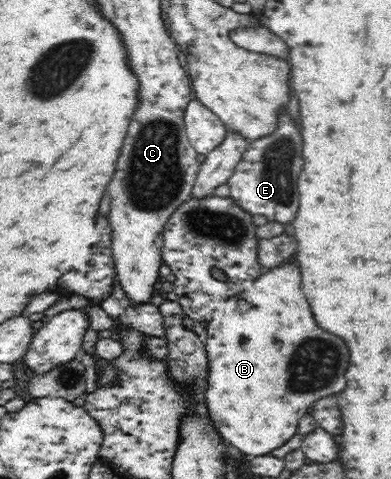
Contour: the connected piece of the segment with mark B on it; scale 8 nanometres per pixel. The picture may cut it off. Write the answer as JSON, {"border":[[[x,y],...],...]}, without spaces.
{"border":[[[284,263],[281,266],[267,269],[252,283],[242,283],[242,288],[243,293],[240,293],[240,300],[248,301],[250,309],[246,313],[242,313],[242,315],[222,315],[216,309],[212,321],[208,323],[208,337],[206,337],[206,342],[204,342],[206,356],[208,356],[208,375],[206,376],[208,381],[206,381],[205,387],[204,409],[210,418],[212,427],[216,427],[215,431],[217,434],[232,443],[248,459],[250,457],[272,454],[275,449],[284,445],[297,434],[300,417],[308,413],[308,407],[312,407],[314,401],[318,401],[320,397],[326,397],[326,395],[340,393],[346,387],[346,379],[342,379],[342,377],[344,377],[344,373],[348,369],[348,347],[344,347],[342,339],[336,339],[336,337],[324,333],[316,325],[316,321],[312,317],[312,311],[308,307],[308,301],[304,297],[304,291],[302,291],[298,267]]]}

